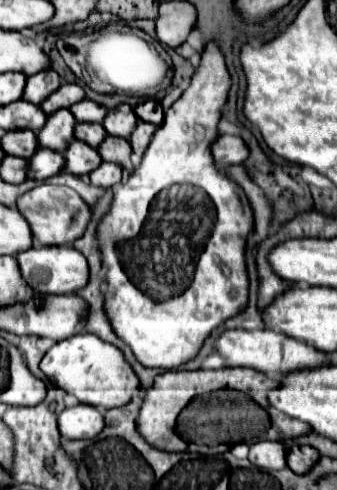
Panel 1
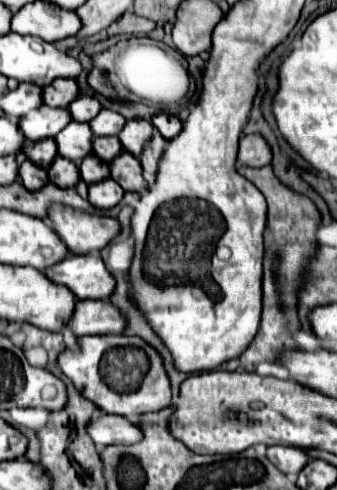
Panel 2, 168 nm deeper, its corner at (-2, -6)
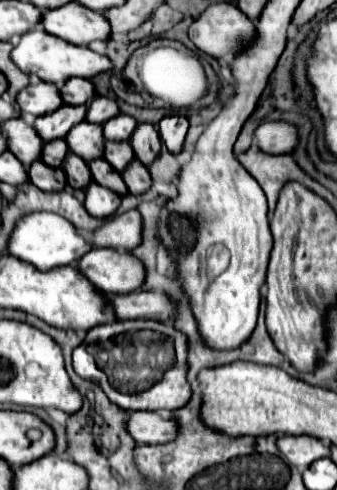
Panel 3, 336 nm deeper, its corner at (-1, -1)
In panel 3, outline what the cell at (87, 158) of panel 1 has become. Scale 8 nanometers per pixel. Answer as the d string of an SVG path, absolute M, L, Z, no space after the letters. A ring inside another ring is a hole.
M103 158L89 162L89 168L91 168L93 178L95 178L97 184L109 186L109 190L117 190L117 194L121 194L121 196L129 194L129 190L125 188L125 182L121 178L121 174L117 170L113 170L113 166L109 166L109 162L105 162Z

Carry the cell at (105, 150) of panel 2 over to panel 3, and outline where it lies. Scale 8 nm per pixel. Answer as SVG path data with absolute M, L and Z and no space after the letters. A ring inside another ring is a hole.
M105 142L105 160L115 168L115 170L125 170L129 162L133 162L135 154L129 142Z

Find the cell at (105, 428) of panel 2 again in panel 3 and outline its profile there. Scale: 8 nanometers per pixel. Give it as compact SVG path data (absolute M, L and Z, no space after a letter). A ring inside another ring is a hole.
M131 412L127 430L139 444L165 444L177 438L177 424L157 412Z

